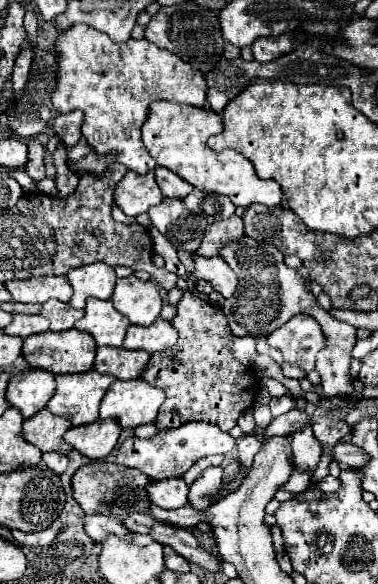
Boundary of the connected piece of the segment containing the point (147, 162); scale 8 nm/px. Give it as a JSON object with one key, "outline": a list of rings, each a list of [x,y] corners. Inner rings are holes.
{"outline":[[[75,25],[61,33],[55,49],[59,53],[59,77],[51,97],[53,107],[61,113],[83,111],[83,137],[89,145],[101,155],[115,149],[117,161],[139,175],[145,175],[155,167],[155,159],[141,141],[141,125],[147,121],[149,105],[155,99],[173,99],[185,105],[203,107],[207,101],[203,73],[145,39],[129,39],[127,43],[117,45],[105,33]]]}

